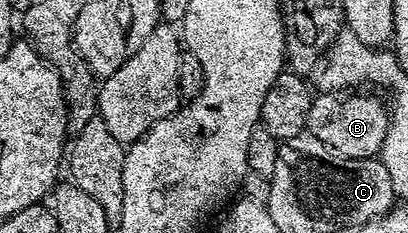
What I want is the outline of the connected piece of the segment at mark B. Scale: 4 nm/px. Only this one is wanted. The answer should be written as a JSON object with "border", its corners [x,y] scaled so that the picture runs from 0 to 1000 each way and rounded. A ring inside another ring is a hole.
{"border":[[[779,395],[762,442],[762,476],[752,476],[748,549],[762,579],[772,579],[772,597],[782,597],[782,614],[792,614],[811,652],[828,657],[836,674],[924,674],[944,592],[949,468],[914,416],[875,412],[885,408]]]}

